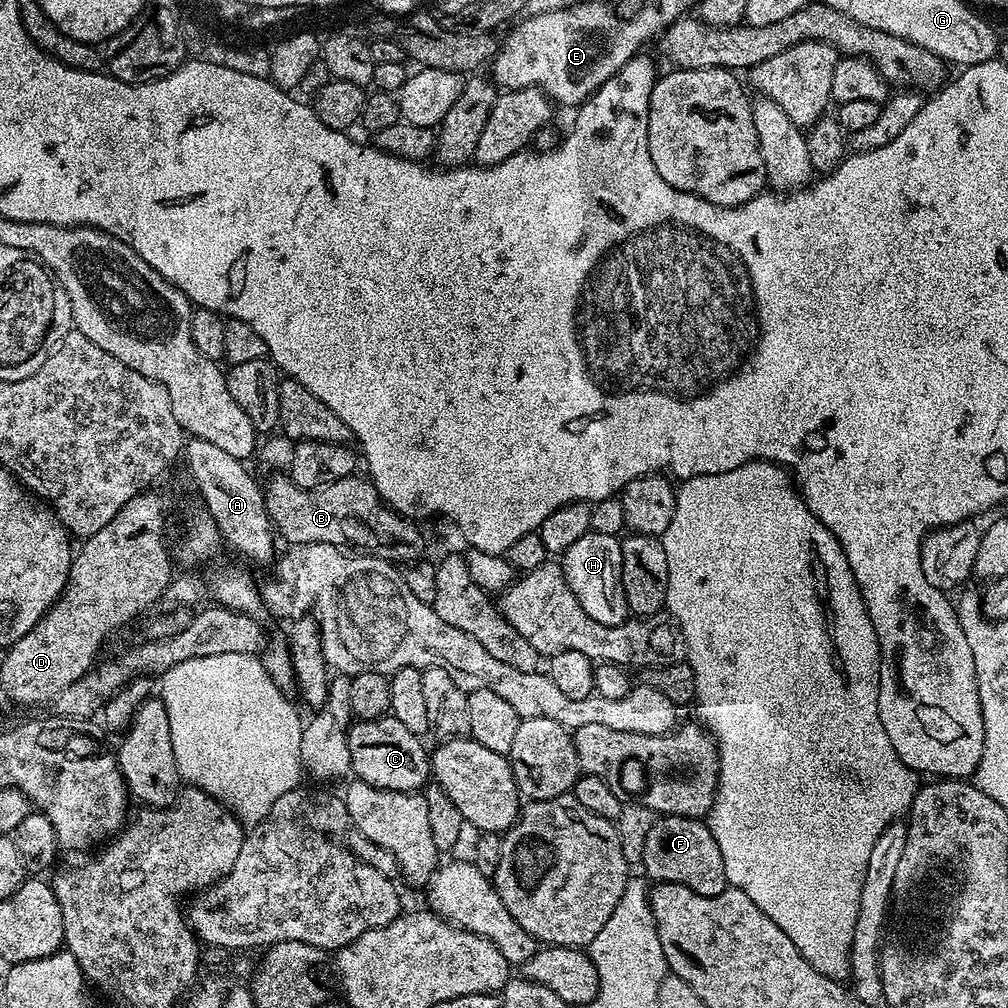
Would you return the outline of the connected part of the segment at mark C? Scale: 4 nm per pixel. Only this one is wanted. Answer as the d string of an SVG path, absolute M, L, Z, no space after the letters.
M386 715L376 720L356 720L347 729L351 775L355 779L366 782L372 788L381 788L391 792L420 792L430 780L430 752L424 749L424 740L421 737L410 734L398 718Z

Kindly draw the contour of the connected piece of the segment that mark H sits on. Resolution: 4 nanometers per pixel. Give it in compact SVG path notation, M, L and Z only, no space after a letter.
M589 530L562 554L564 577L574 590L574 598L594 618L594 622L602 622L602 626L618 626L629 619L626 606L626 594L622 590L622 550L620 540L610 534L598 534Z

